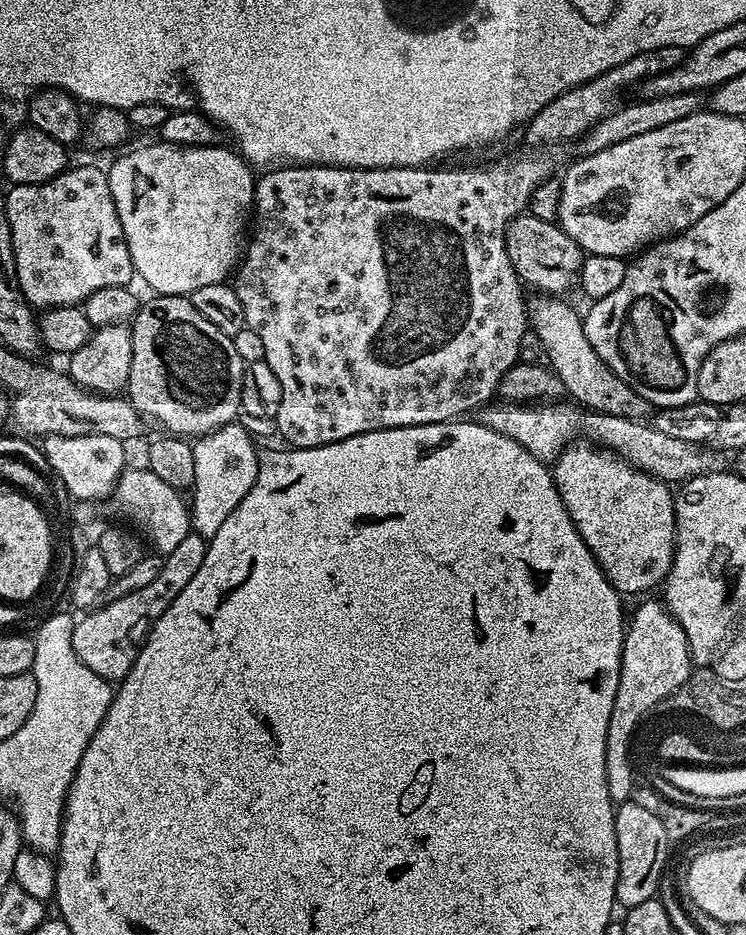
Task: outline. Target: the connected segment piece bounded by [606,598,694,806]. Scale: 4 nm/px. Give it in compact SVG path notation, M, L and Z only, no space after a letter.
M644 598L636 609L631 609L630 619L624 629L624 649L620 655L618 694L614 694L614 710L610 710L610 726L606 730L606 782L613 805L633 799L638 787L632 773L632 739L645 717L676 690L694 671L692 655L688 649L686 630L674 618L663 599Z

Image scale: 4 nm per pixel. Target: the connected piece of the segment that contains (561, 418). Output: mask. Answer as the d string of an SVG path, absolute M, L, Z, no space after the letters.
M489 402L479 409L479 423L485 424L490 430L498 430L498 434L506 438L514 438L518 446L545 462L554 462L567 444L583 438L590 444L615 452L628 464L669 486L683 485L685 480L693 480L702 474L725 471L730 464L727 451L719 451L708 444L682 442L682 438L662 434L662 430L643 420L614 418L610 414L590 412L575 402L496 403Z

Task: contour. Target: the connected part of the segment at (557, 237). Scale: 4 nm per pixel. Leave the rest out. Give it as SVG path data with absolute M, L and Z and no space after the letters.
M521 214L514 217L508 223L508 229L506 230L506 250L516 275L520 277L521 281L529 289L531 289L530 287L540 288L536 290L550 296L560 296L561 294L568 294L564 292L570 291L577 283L580 275L582 249L560 229L559 223L543 220L542 218L534 218L530 214Z

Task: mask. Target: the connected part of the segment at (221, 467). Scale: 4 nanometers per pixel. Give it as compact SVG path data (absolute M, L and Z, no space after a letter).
M244 416L242 422L245 429L240 422L233 422L199 437L192 444L194 482L190 489L190 528L205 538L218 534L222 522L226 522L226 518L234 514L238 502L242 502L242 498L250 494L254 478L258 478L260 452L252 441L252 436L277 435L276 422L270 418Z

